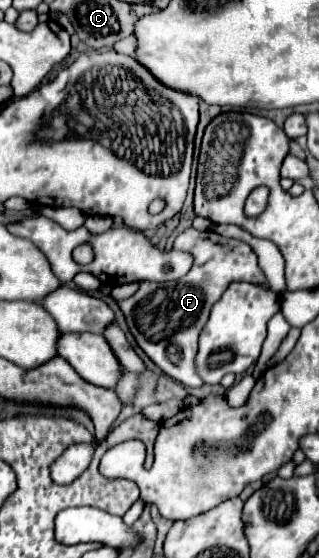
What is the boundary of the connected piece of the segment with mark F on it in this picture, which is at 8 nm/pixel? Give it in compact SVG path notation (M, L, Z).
M188 229L176 237L172 249L192 253L192 269L176 281L140 281L138 291L128 299L118 301L118 307L122 309L138 347L150 357L152 363L156 363L168 377L180 381L186 387L202 387L204 383L194 369L194 357L198 351L200 331L210 315L210 307L222 297L232 281L246 281L256 285L268 285L268 281L250 245L238 239L220 237L216 231Z

